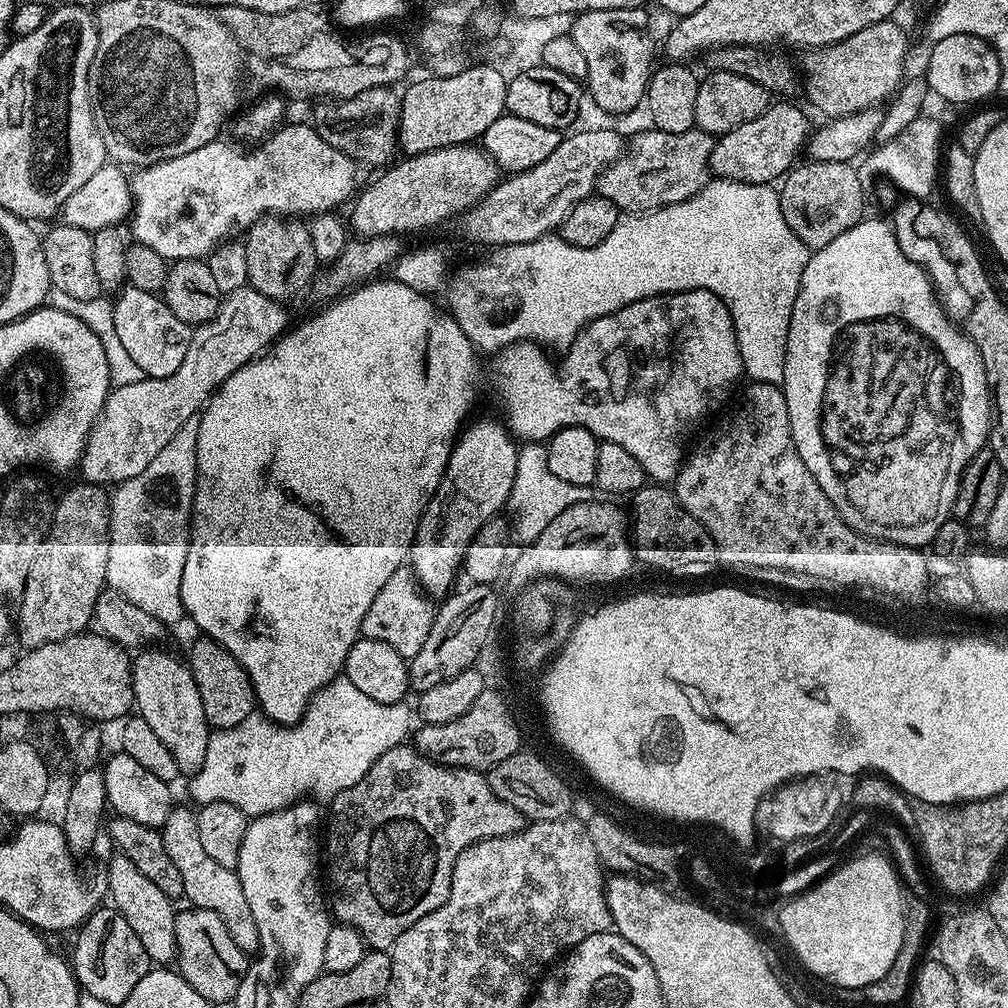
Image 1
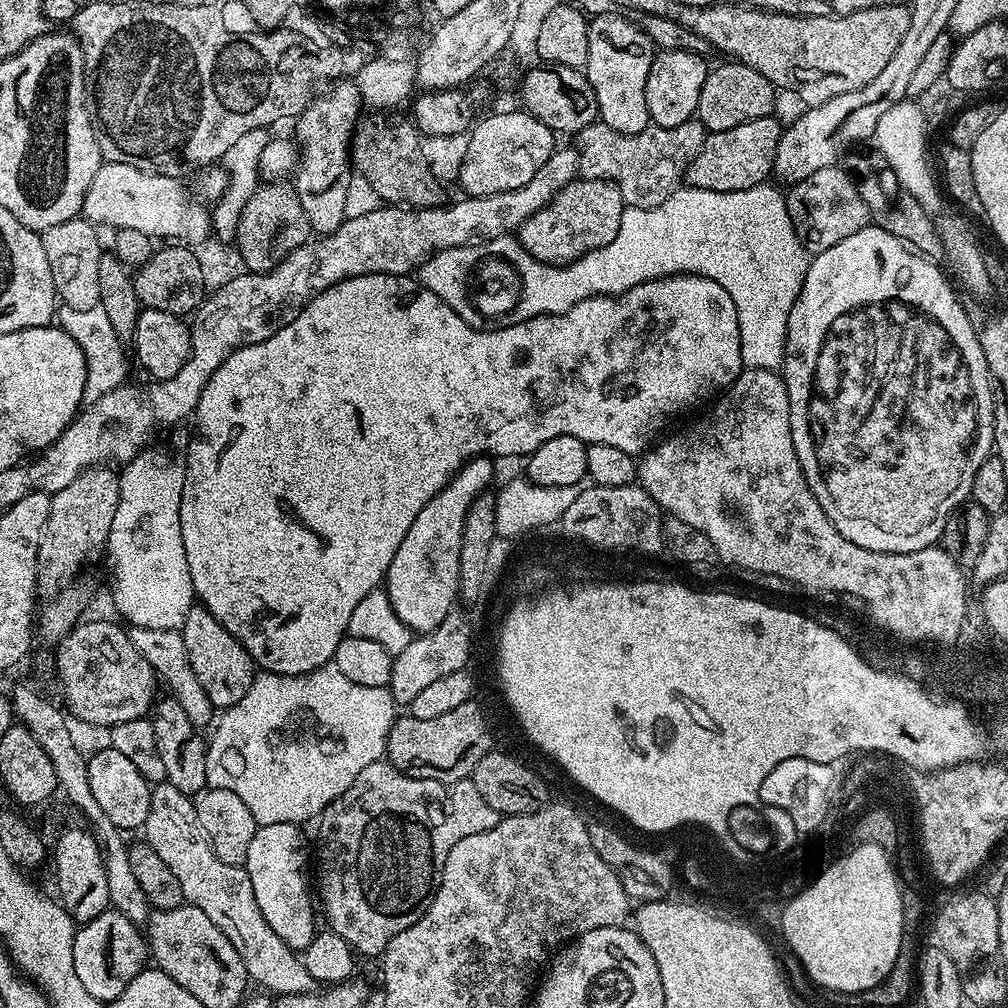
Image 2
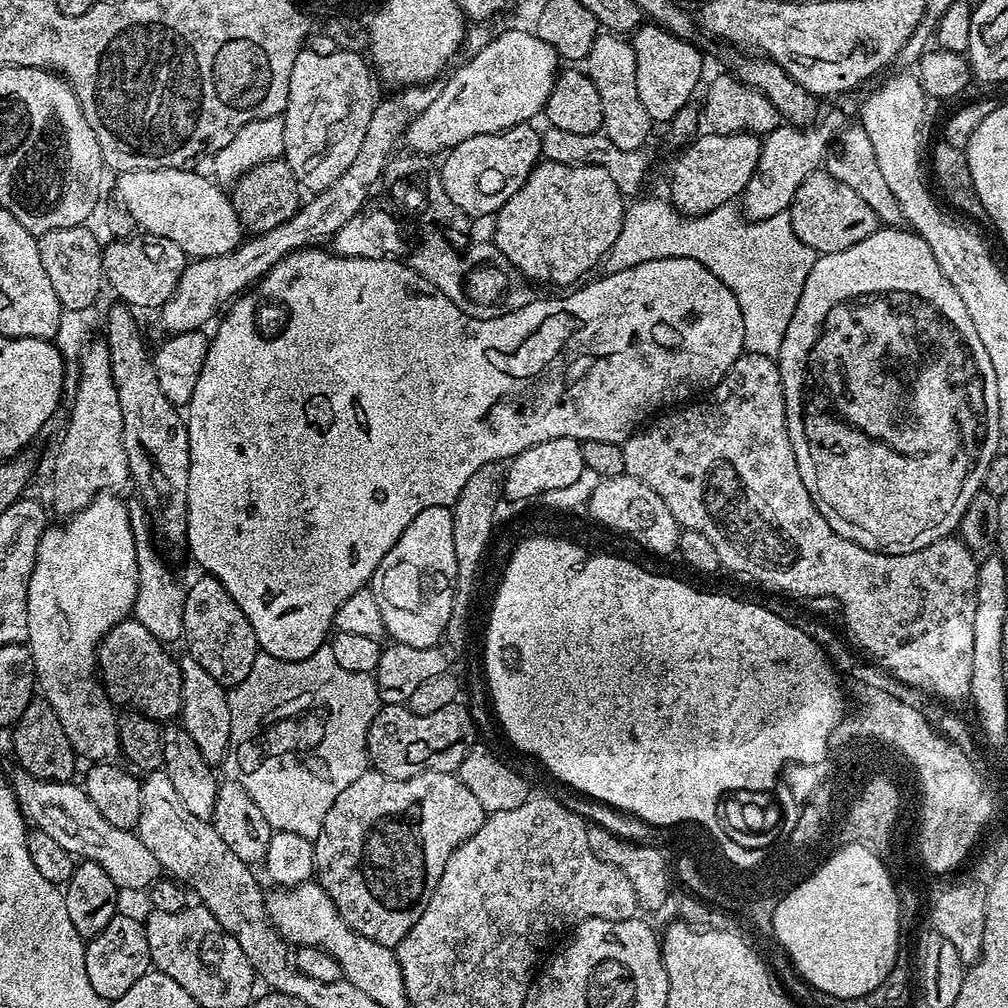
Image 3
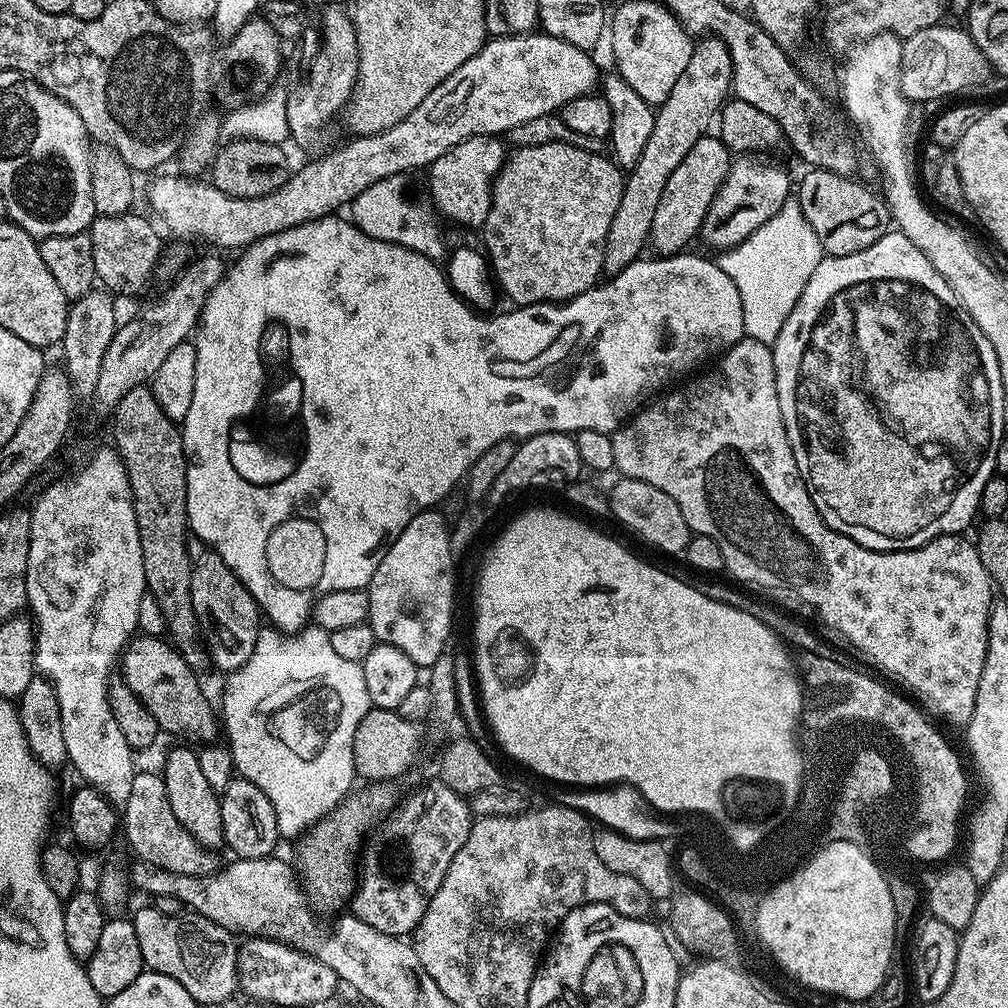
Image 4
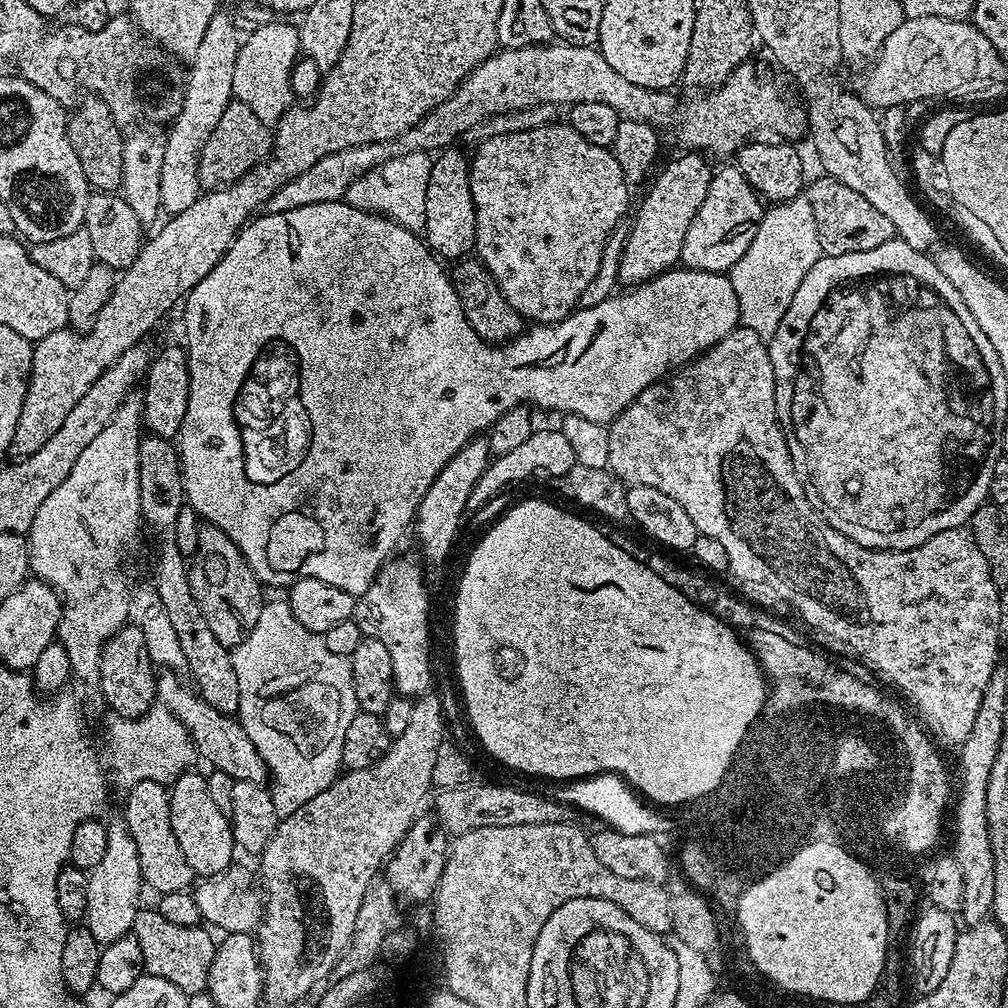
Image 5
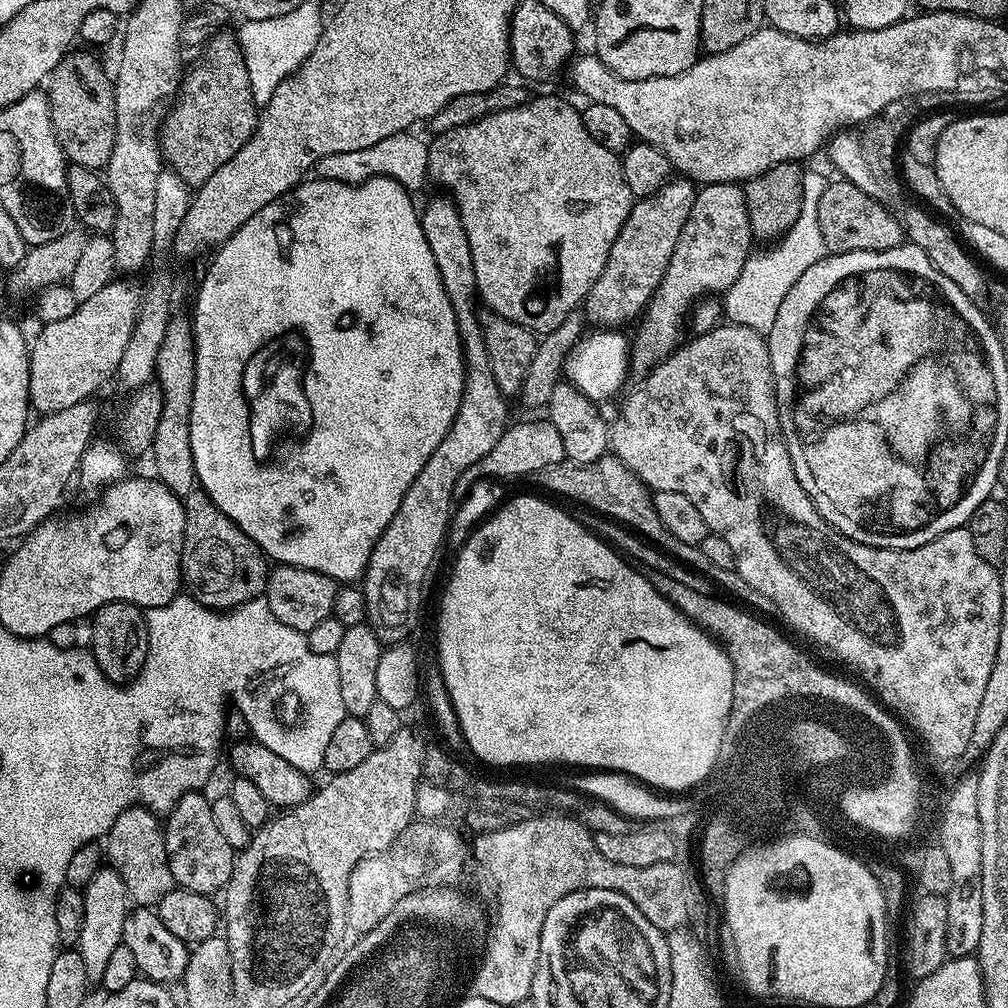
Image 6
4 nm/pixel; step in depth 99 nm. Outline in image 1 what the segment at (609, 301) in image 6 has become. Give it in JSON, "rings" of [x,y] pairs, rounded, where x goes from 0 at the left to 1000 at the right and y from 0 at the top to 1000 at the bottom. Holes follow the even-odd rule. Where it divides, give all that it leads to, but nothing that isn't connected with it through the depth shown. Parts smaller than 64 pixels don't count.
{"rings":[[[786,101],[763,102],[751,119],[713,136],[704,157],[705,174],[715,179],[730,179],[733,183],[766,183],[781,175],[795,158],[804,138],[801,113],[782,102]]]}

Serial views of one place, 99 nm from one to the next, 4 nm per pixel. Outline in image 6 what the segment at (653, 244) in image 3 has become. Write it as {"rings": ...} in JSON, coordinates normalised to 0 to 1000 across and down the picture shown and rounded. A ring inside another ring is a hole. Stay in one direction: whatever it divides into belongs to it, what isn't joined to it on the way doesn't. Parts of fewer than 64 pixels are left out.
{"rings":[[[798,171],[798,191],[796,192],[796,208],[792,216],[777,234],[773,235],[759,250],[747,249],[742,259],[736,264],[736,272],[732,272],[729,280],[722,285],[722,289],[716,294],[716,310],[725,320],[732,323],[740,323],[748,327],[753,333],[761,334],[764,327],[768,327],[768,315],[772,312],[772,304],[776,304],[776,296],[784,292],[784,284],[804,268],[813,258],[816,258],[819,247],[815,240],[815,228],[812,228],[812,196],[815,196],[815,188],[819,182],[819,176],[813,171]]]}

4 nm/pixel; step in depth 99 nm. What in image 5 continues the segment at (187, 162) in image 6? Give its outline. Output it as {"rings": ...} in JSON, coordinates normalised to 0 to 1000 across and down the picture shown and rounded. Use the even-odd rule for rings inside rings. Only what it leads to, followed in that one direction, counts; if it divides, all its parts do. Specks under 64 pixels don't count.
{"rings":[[[237,97],[226,102],[224,109],[220,109],[220,117],[216,117],[216,123],[198,150],[196,173],[199,188],[213,188],[225,185],[249,171],[259,158],[258,142],[262,139],[262,130],[264,124],[253,115],[245,102]]]}

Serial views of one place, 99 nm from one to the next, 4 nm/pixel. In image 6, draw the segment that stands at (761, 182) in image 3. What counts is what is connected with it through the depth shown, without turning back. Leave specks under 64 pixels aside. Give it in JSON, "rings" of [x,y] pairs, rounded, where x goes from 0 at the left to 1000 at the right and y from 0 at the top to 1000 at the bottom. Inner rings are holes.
{"rings":[[[733,182],[697,184],[691,189],[677,232],[673,232],[665,264],[661,264],[657,280],[643,299],[641,313],[634,318],[635,327],[625,347],[626,360],[642,366],[668,348],[669,337],[675,331],[675,320],[678,317],[680,320],[688,303],[703,292],[710,292],[706,290],[721,290],[732,272],[736,272],[736,264],[747,246],[748,235],[737,186]]]}

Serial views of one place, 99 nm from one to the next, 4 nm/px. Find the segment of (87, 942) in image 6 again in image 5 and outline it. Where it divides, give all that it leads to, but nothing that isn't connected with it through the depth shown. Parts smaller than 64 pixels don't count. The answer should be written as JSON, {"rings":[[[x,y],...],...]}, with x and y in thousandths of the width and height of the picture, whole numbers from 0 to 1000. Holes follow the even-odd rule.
{"rings":[[[115,808],[105,817],[105,847],[95,862],[87,866],[85,920],[100,938],[130,926],[135,906],[141,901],[139,881],[141,882],[141,874],[137,841],[133,839],[133,831],[129,831],[122,809]]]}

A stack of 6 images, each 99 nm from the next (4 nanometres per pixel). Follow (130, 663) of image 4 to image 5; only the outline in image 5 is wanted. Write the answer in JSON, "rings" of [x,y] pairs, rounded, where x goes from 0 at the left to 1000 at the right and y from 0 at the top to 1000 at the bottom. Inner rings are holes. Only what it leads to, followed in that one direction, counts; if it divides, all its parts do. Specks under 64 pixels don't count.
{"rings":[[[163,669],[155,677],[155,686],[162,699],[171,705],[171,709],[181,716],[190,732],[191,739],[200,755],[207,754],[213,765],[224,768],[232,775],[250,776],[261,779],[267,773],[268,763],[260,748],[244,728],[237,713],[221,710],[212,700],[208,700],[189,682],[182,683],[171,669]]]}

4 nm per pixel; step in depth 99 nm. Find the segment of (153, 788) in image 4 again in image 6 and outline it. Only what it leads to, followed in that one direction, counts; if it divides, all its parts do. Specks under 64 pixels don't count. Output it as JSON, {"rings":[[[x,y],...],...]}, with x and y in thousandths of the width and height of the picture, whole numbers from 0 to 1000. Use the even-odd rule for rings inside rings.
{"rings":[[[142,800],[126,802],[107,824],[105,836],[106,856],[115,862],[136,898],[154,899],[172,881],[161,813],[156,807]]]}

